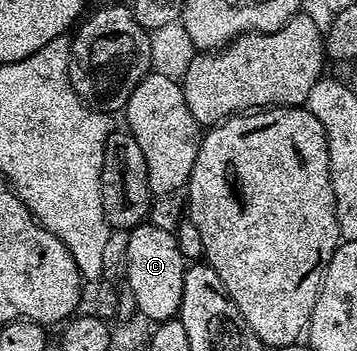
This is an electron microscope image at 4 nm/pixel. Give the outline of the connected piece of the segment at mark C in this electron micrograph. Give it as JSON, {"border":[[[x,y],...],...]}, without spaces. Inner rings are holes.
{"border":[[[144,222],[130,229],[126,236],[127,280],[125,284],[136,299],[138,311],[151,322],[176,319],[179,315],[181,294],[189,264],[181,254],[179,244],[175,240],[175,233]]]}

